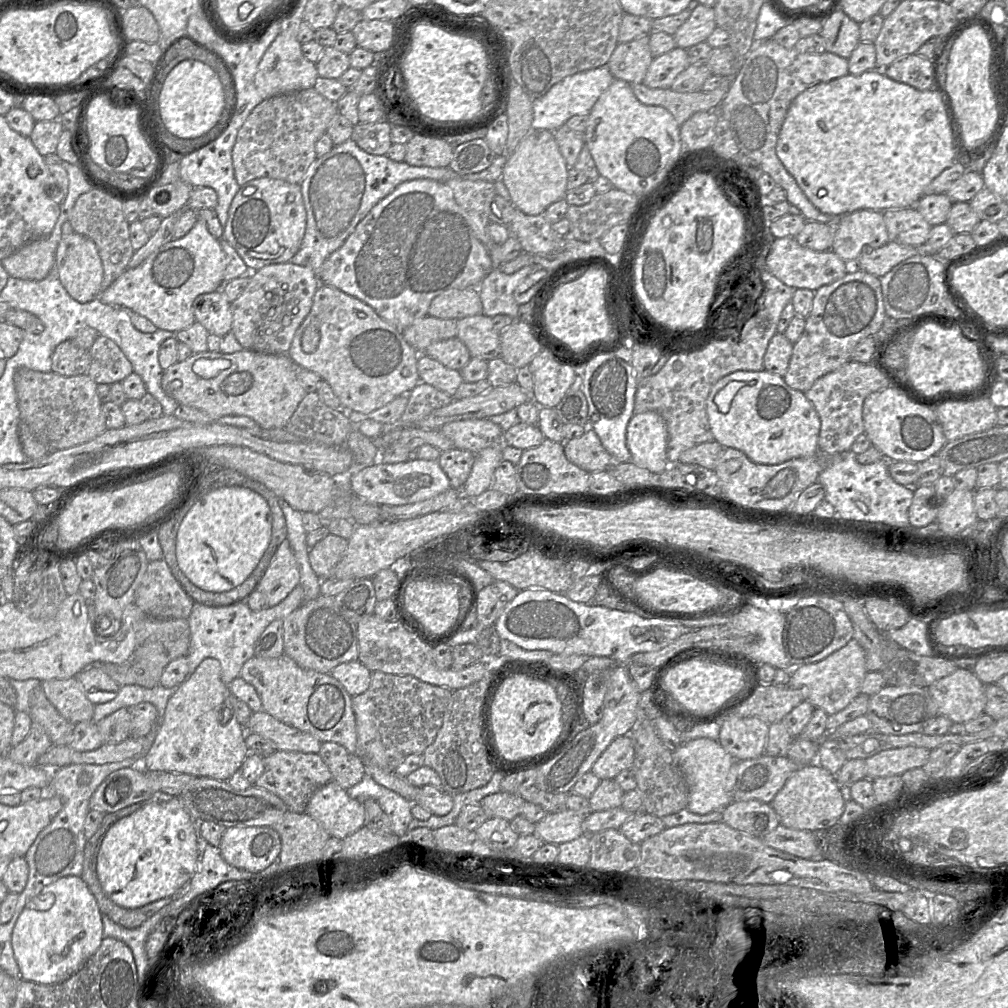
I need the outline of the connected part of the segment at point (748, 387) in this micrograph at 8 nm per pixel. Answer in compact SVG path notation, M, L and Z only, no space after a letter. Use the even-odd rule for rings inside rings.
M766 370L736 371L722 377L709 393L706 412L714 440L723 448L742 451L754 463L775 465L818 455L820 418L813 404L803 392L790 388L783 377Z

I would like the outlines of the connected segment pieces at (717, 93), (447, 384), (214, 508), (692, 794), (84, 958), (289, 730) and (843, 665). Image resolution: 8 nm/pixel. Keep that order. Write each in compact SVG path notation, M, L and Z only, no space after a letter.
M725 79L720 87L709 92L698 90L682 93L671 88L650 88L643 83L630 86L641 103L664 107L681 126L694 113L717 108L729 91L731 79Z
M419 354L417 370L420 382L425 382L451 397L464 381L460 371L447 368L426 354Z
M241 486L220 487L203 495L183 518L176 537L177 563L182 573L208 592L225 592L241 585L257 567L271 539L272 515L267 501Z
M707 737L696 738L678 746L673 754L674 760L684 774L689 787L687 808L691 812L708 814L716 810L722 810L733 801L736 760L717 740Z
M65 876L45 886L29 901L12 931L20 979L41 984L66 980L94 955L104 938L102 913L80 876Z
M263 710L252 713L244 729L263 737L276 751L318 754L322 744L311 734L283 723Z
M852 638L844 647L823 660L793 668L788 686L800 689L805 700L809 701L815 708L823 709L827 715L832 715L847 707L861 693L861 685L866 673L864 650Z

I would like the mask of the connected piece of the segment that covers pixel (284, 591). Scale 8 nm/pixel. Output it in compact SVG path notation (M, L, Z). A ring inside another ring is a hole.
M286 538L279 545L256 590L264 595L268 607L273 607L286 598L299 583L297 561Z

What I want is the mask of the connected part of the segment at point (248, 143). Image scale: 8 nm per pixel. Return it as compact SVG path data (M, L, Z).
M314 87L264 99L251 111L237 134L232 150L237 183L242 186L253 179L269 177L301 184L309 166L317 158L316 141L326 133L330 120L337 112L337 102L327 99Z

